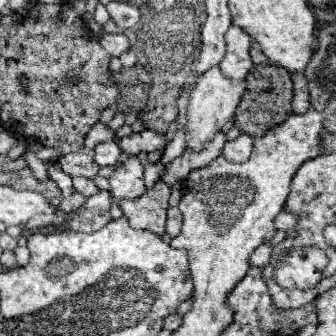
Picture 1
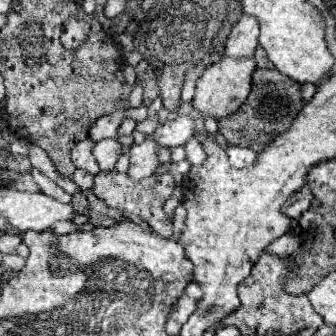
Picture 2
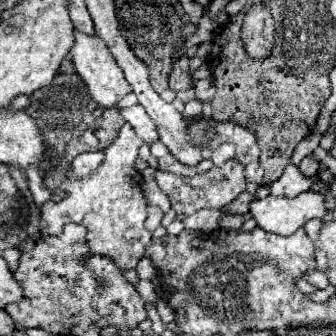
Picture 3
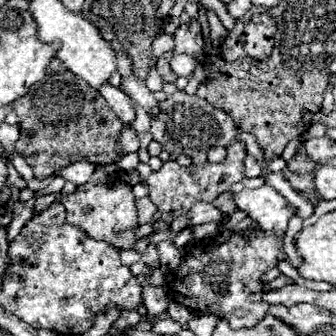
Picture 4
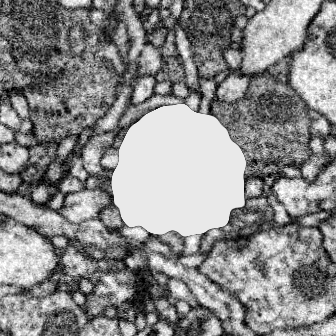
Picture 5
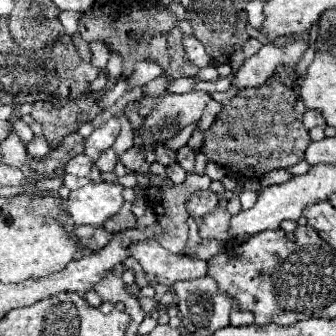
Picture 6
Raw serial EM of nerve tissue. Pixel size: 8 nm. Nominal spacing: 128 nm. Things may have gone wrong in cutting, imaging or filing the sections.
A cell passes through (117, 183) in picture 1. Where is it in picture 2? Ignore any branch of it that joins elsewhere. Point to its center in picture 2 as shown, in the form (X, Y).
(144, 158)

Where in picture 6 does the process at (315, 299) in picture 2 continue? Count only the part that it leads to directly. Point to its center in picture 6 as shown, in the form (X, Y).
(323, 218)

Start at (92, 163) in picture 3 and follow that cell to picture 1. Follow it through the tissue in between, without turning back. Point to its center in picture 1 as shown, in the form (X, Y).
(238, 151)

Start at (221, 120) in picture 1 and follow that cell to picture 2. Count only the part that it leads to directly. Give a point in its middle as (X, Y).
(222, 91)

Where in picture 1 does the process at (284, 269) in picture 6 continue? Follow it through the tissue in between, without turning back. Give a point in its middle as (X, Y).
(255, 317)

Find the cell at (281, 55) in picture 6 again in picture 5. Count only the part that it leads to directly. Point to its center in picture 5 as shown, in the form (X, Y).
(234, 89)

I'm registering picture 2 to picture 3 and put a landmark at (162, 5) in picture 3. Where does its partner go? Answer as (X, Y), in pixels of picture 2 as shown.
(173, 5)

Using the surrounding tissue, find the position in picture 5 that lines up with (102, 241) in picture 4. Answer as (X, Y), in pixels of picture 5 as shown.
(229, 245)

